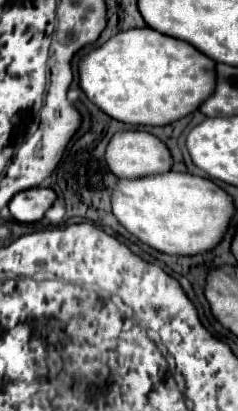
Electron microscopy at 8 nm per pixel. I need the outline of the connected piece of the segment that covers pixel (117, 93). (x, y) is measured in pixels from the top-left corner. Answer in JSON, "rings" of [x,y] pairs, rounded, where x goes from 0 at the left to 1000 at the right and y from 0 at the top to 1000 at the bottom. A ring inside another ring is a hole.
{"rings":[[[601,66],[508,75],[332,148],[332,212],[458,285],[542,304],[702,304],[819,270],[895,221],[903,148],[794,105]]]}

